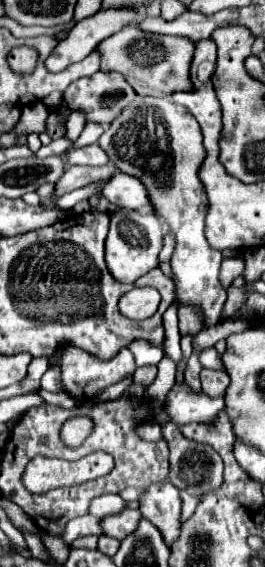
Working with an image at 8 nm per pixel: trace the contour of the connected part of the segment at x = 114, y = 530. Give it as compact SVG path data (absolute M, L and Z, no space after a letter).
M124 509L116 515L108 515L104 519L100 519L100 527L102 533L108 537L126 537L128 533L132 533L132 529L136 529L136 521L140 521L140 511L138 509Z

